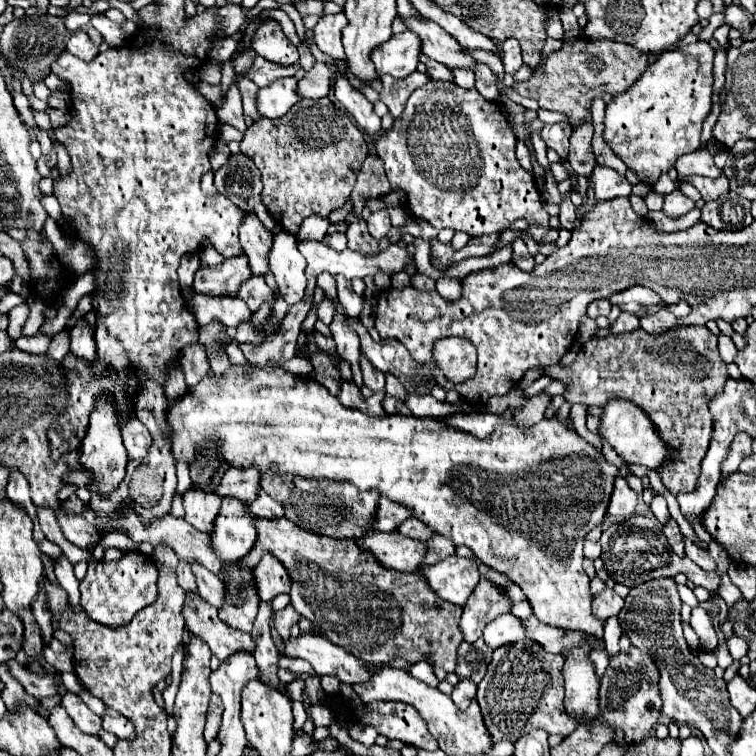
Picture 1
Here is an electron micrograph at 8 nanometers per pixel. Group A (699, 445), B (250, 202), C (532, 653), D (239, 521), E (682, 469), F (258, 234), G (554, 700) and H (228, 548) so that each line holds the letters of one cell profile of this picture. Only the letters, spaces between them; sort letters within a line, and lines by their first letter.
A E
B
C G
D H
F

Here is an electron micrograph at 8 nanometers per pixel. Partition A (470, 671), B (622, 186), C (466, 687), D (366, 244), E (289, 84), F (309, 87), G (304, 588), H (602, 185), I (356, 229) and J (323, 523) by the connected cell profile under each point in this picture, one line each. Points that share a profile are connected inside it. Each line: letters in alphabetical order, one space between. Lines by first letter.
A
B H
C
D I
E
F
G
J

